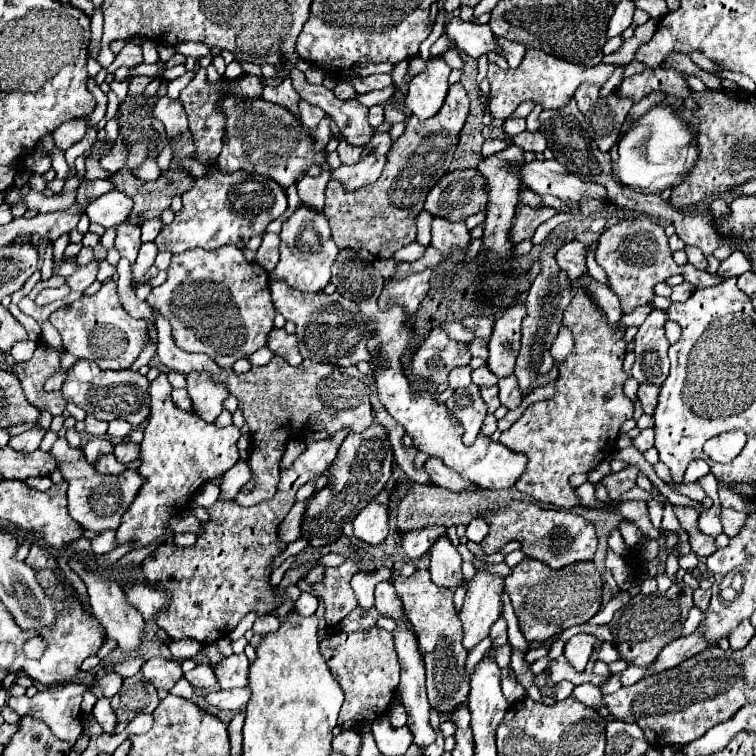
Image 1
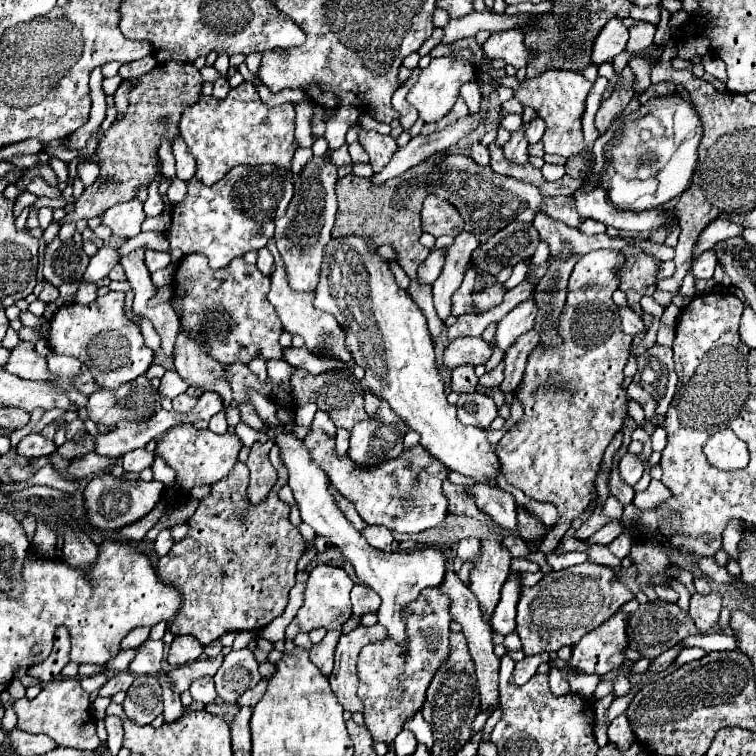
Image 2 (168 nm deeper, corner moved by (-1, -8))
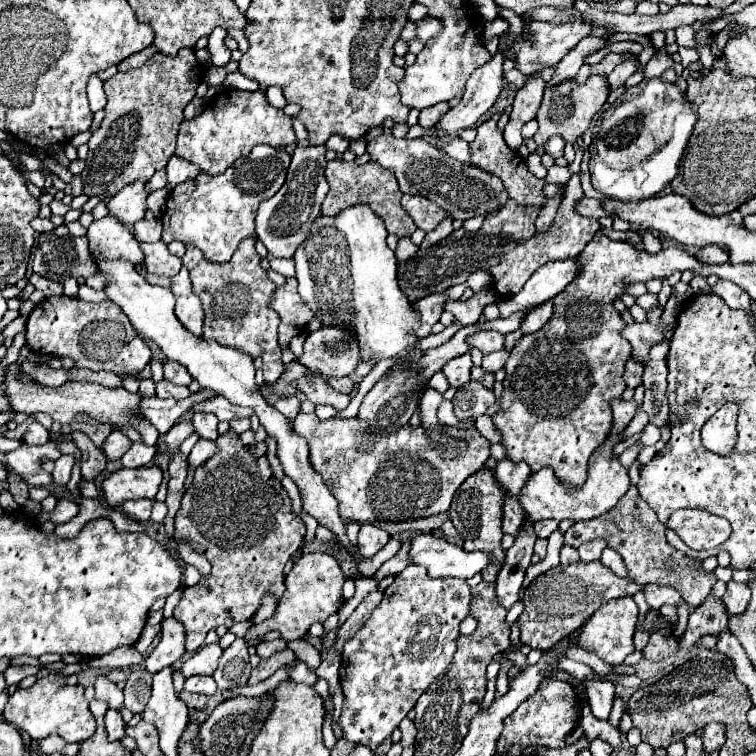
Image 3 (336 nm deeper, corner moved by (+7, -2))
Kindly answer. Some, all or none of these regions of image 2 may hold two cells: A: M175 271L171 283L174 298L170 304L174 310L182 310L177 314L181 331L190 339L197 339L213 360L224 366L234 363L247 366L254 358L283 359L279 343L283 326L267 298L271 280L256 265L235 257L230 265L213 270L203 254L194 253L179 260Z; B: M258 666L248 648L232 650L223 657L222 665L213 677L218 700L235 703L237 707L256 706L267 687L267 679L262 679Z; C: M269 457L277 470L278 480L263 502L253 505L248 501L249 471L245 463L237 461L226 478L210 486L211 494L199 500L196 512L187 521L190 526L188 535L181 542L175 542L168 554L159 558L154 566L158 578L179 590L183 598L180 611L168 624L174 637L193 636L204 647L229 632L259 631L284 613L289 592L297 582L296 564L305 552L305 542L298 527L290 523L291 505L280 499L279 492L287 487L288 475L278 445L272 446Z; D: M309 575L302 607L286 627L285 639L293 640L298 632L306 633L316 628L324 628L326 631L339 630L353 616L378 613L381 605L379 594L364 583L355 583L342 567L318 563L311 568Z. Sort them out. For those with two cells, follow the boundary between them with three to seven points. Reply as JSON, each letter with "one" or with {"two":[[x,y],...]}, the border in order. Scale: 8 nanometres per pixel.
{"A":"one","B":{"two":[[263,679],[246,690],[235,702]]},"C":"one","D":{"two":[[355,583],[350,590],[350,603],[353,615]]}}

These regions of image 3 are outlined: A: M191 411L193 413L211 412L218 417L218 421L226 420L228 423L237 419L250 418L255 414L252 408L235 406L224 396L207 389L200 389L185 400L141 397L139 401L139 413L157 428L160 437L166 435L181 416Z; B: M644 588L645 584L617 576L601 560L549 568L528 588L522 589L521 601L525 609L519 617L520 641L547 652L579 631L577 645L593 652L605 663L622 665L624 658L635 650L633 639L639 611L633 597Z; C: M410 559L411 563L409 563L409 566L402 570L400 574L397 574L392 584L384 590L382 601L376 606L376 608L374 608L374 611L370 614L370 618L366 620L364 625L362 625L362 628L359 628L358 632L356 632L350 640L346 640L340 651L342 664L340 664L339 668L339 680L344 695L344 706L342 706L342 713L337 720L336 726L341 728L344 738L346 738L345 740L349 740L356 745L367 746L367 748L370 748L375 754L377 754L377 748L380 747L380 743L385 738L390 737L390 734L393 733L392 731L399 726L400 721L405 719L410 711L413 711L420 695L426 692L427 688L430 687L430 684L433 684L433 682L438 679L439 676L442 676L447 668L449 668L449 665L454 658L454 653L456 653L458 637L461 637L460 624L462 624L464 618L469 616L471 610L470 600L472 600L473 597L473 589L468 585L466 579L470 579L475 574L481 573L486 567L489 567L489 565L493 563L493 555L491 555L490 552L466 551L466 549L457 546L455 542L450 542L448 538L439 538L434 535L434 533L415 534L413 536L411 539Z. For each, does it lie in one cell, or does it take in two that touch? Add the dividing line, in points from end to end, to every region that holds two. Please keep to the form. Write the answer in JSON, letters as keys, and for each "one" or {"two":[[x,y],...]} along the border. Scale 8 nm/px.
{"A":{"two":[[218,395],[200,400],[191,408],[192,410]]},"B":{"two":[[632,597],[623,595],[608,600],[580,627],[579,631]]},"C":{"two":[[411,563],[421,563],[431,577],[451,576],[465,579]]}}

